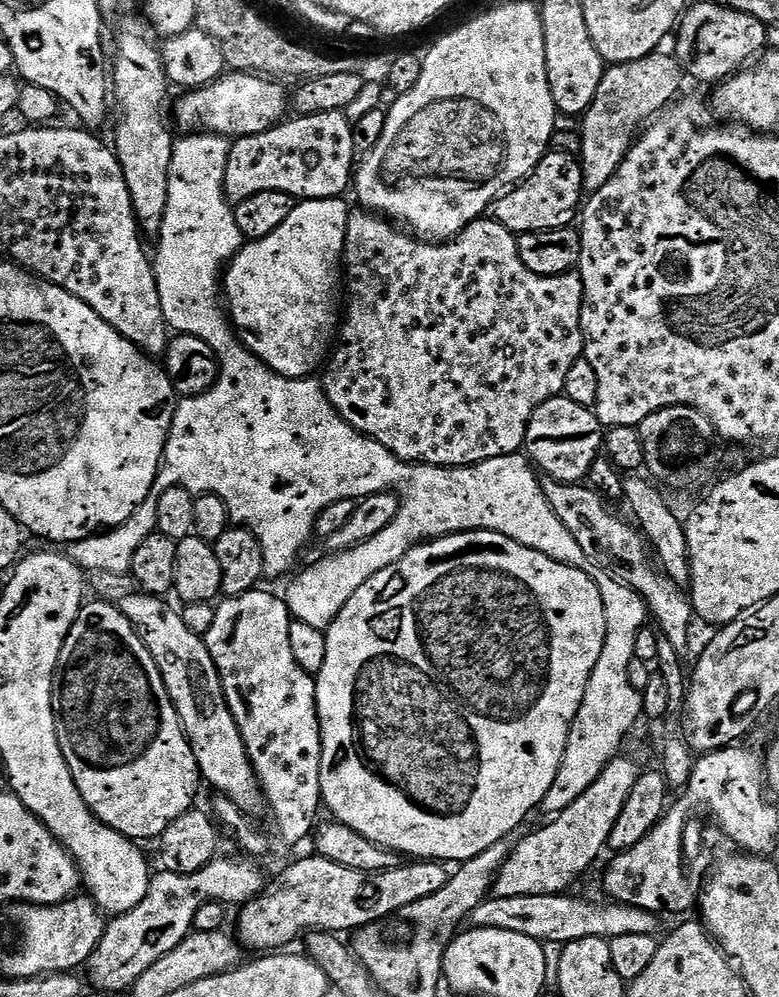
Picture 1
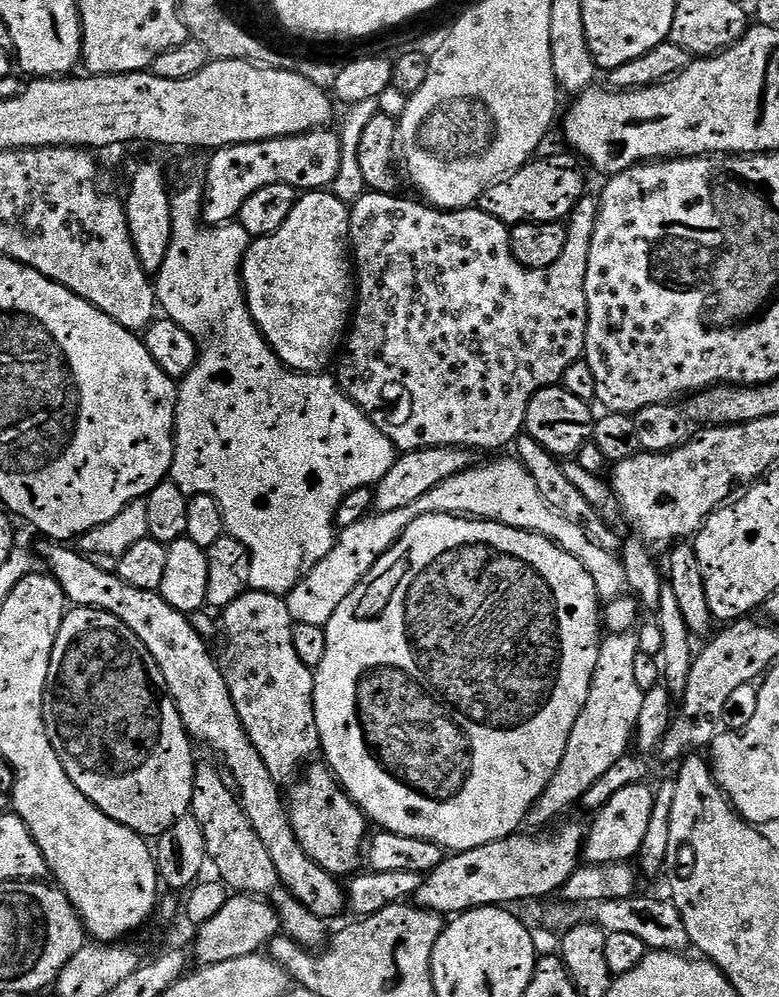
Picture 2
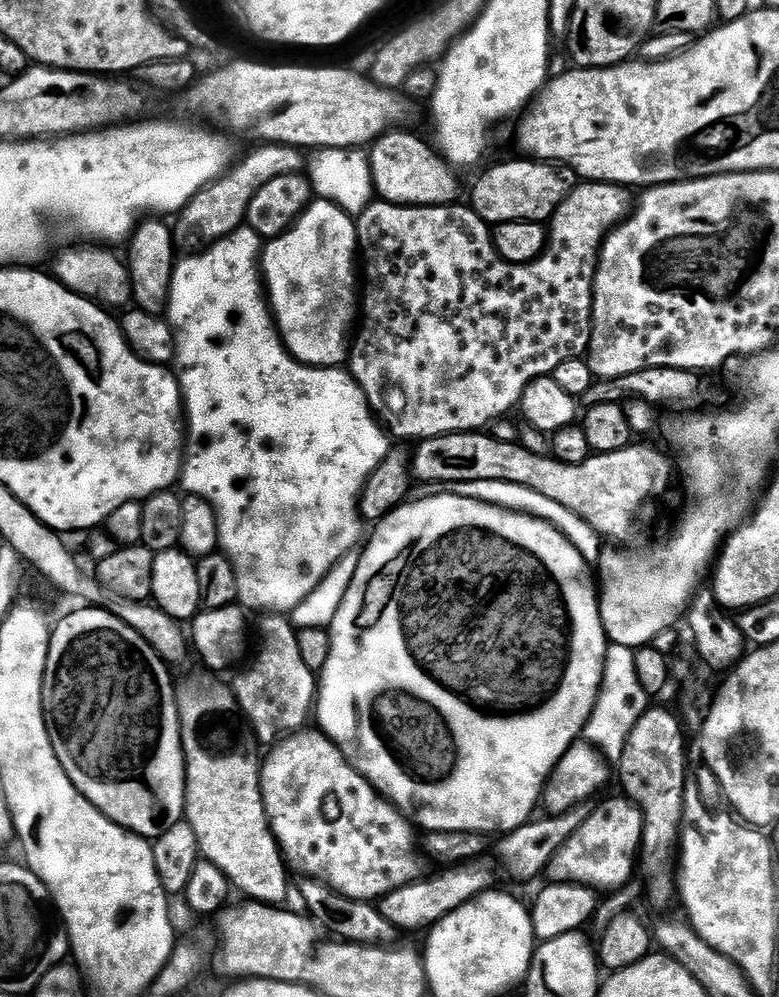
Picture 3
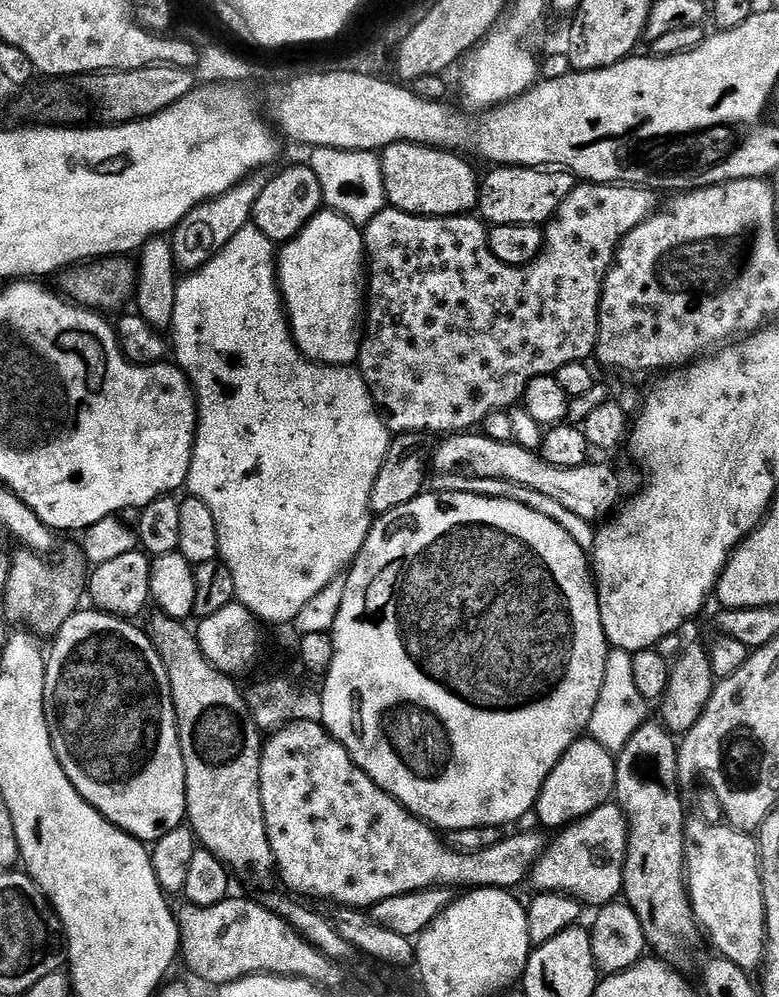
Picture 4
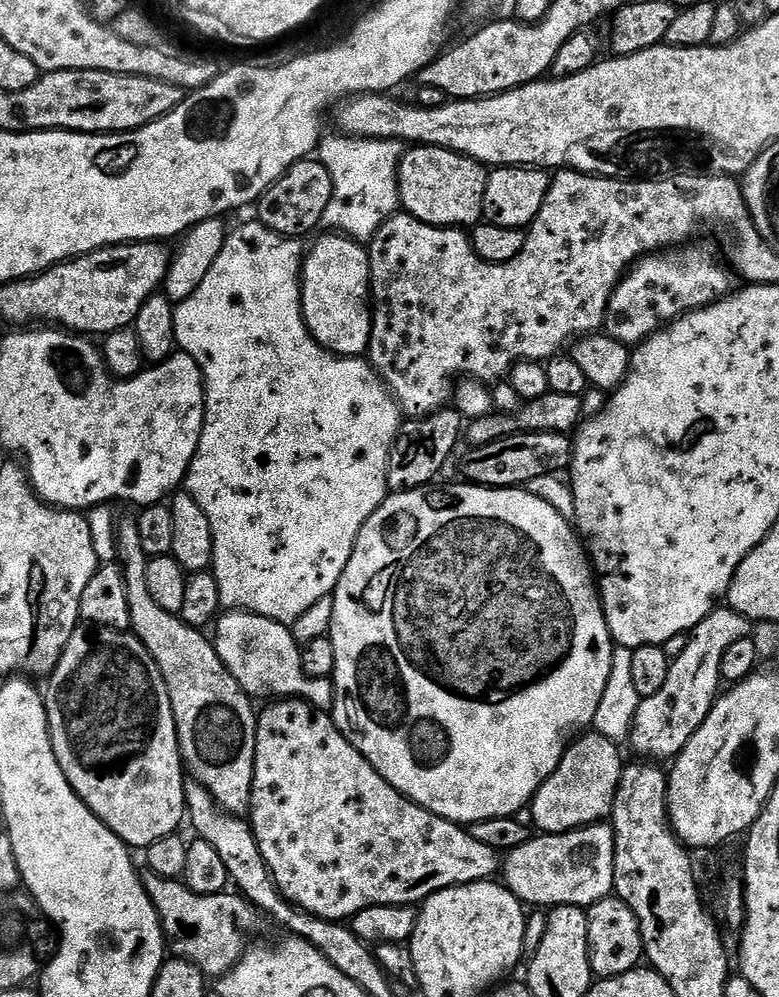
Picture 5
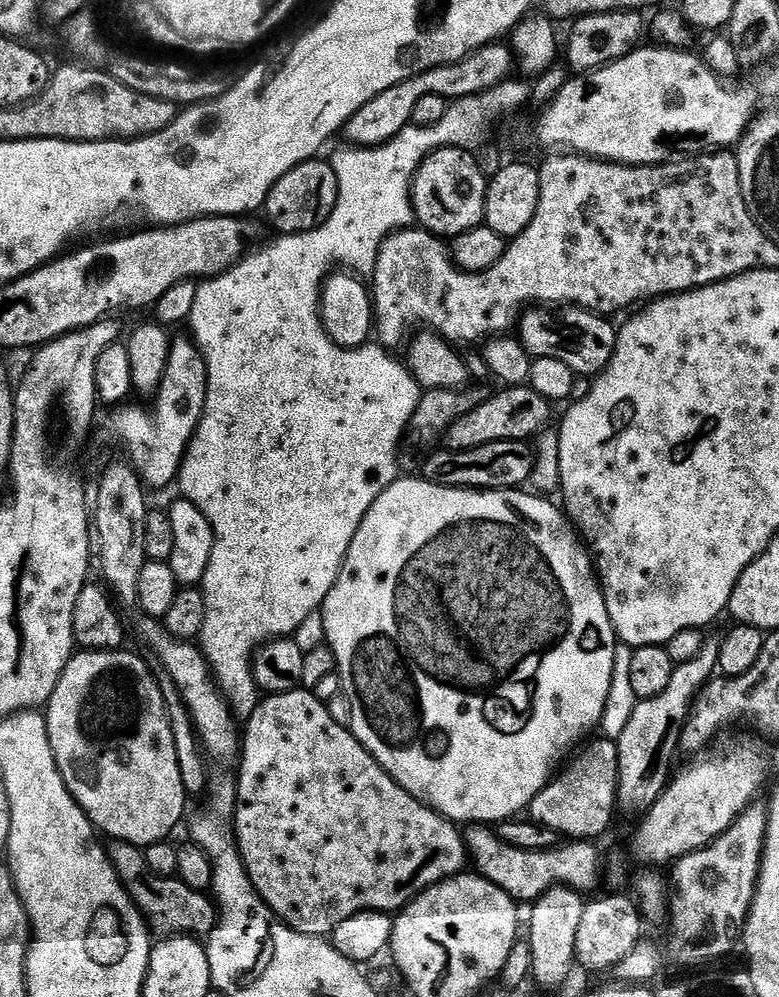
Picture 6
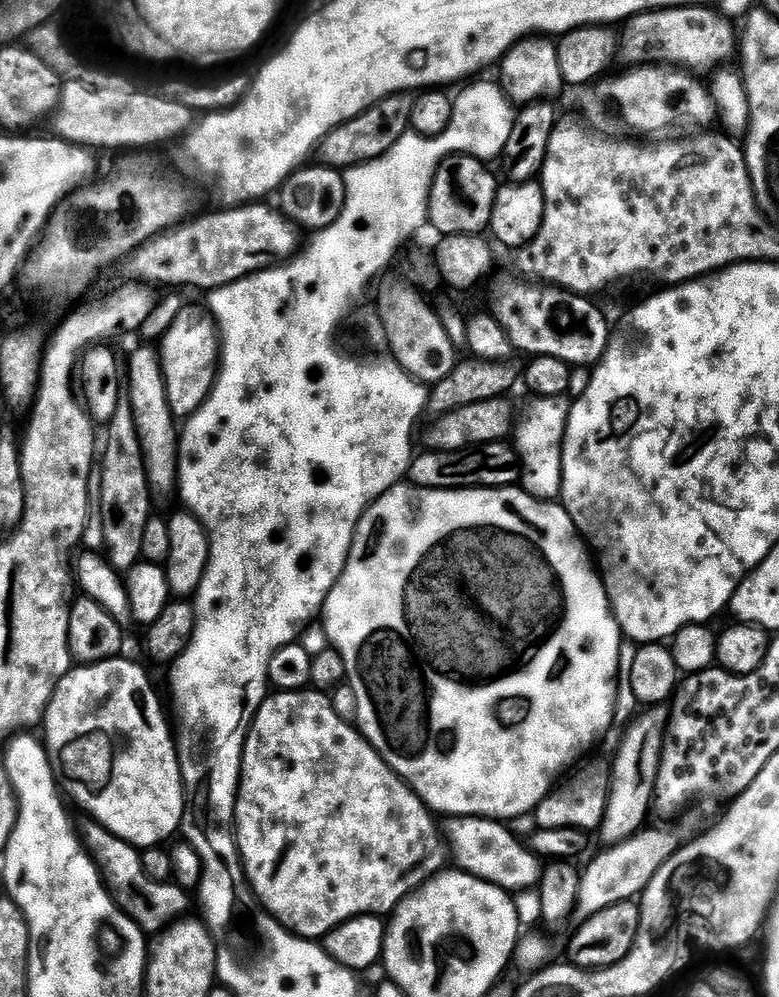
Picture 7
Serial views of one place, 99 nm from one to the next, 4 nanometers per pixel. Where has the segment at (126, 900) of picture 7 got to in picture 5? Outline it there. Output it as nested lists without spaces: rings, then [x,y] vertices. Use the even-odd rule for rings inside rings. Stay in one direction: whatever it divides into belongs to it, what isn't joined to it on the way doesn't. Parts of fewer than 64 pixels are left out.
[[[149,871],[142,879],[173,957],[189,960],[208,978],[225,976],[236,967],[256,928],[257,913],[243,896],[228,890],[213,896],[194,894],[180,880],[167,880]]]

